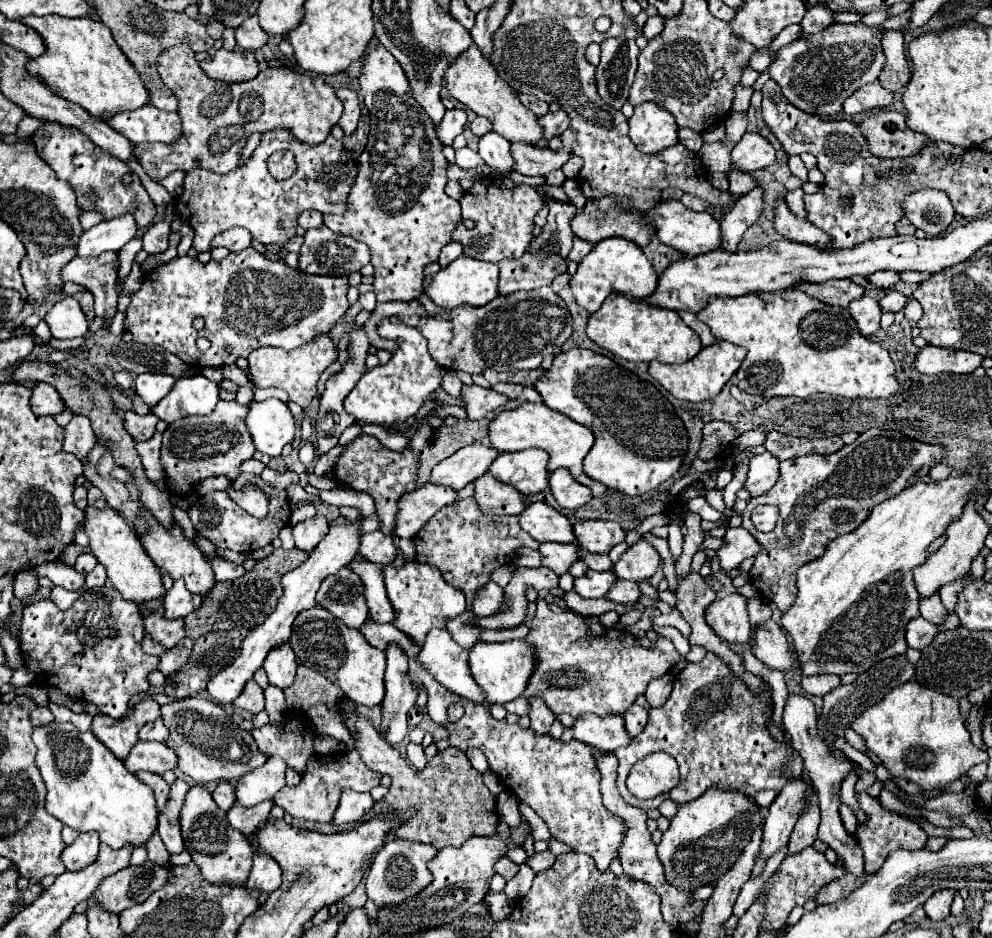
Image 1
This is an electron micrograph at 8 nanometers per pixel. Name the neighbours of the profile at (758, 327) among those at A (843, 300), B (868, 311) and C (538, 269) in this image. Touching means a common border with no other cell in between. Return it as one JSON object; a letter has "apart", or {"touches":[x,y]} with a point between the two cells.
{"A":{"touches":[816,299]},"B":{"touches":[856,324]},"C":"apart"}

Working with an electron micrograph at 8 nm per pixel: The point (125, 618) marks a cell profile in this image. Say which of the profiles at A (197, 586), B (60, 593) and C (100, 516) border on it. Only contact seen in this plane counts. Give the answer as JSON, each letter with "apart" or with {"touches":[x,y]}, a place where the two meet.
{"A":"apart","B":{"touches":[69,606]},"C":{"touches":[121,594]}}

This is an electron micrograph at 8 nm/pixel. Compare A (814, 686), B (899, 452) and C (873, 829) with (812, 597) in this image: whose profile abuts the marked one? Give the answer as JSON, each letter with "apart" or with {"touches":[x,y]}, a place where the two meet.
{"A":{"touches":[822,673]},"B":{"touches":[834,539]},"C":"apart"}

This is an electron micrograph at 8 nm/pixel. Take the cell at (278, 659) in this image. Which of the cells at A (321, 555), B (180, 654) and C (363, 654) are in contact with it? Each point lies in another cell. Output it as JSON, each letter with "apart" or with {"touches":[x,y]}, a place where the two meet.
{"A":{"touches":[271,652]},"B":"apart","C":{"touches":[293,652]}}

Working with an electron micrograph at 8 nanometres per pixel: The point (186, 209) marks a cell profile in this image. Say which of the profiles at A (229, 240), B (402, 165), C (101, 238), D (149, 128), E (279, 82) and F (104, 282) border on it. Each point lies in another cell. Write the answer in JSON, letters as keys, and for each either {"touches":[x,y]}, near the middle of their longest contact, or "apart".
{"A":{"touches":[230,229]},"B":{"touches":[347,194]},"C":"apart","D":"apart","E":{"touches":[295,137]},"F":"apart"}

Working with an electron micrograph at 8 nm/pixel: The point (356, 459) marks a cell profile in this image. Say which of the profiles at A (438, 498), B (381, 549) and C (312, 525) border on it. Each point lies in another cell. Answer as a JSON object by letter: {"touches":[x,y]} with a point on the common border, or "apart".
{"A":{"touches":[396,508]},"B":{"touches":[384,533]},"C":"apart"}

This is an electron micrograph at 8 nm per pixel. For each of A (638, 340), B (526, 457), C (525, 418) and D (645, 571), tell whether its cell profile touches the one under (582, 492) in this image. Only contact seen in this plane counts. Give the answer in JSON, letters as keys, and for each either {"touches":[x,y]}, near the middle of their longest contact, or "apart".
{"A":"apart","B":{"touches":[548,481]},"C":{"touches":[568,472]},"D":"apart"}

